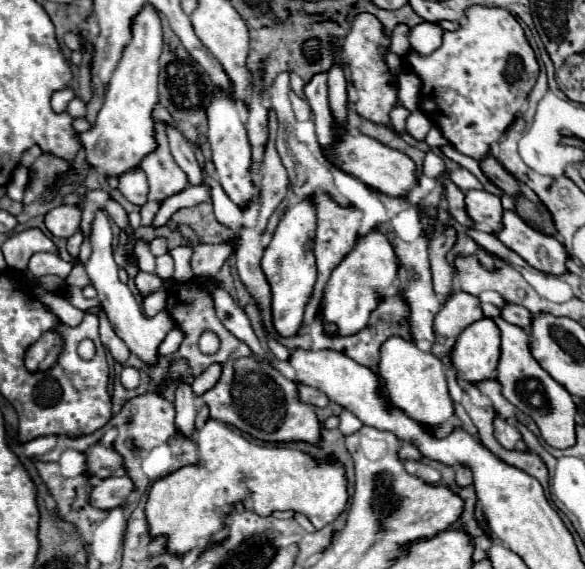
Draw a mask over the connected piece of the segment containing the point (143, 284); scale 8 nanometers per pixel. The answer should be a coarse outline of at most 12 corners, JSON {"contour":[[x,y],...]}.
{"contour":[[139,272],[137,282],[139,292],[145,294],[149,284],[159,284],[159,278],[147,272]]}

